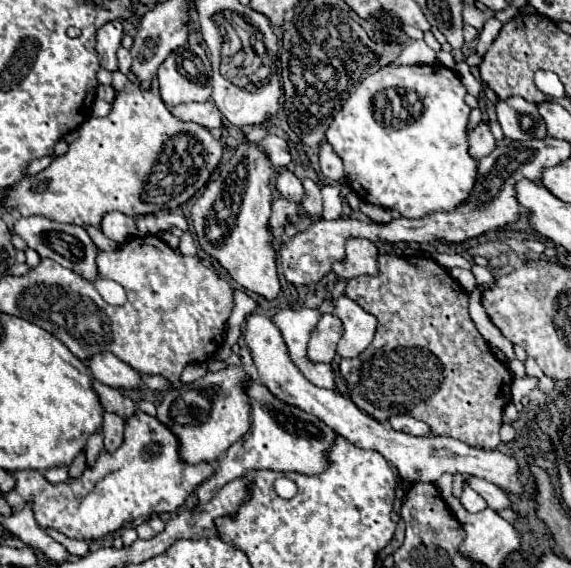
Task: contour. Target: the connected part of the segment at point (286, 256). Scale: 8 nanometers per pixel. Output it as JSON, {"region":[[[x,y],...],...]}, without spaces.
{"region":[[[336,219],[336,221],[316,221],[312,223],[304,233],[298,233],[294,239],[286,241],[282,245],[280,257],[282,257],[282,271],[284,277],[292,285],[312,285],[318,283],[326,273],[330,273],[330,267],[334,261],[340,261],[344,257],[344,241],[346,237],[366,237],[370,241],[382,239],[382,225],[378,223],[364,223],[358,219]]]}

